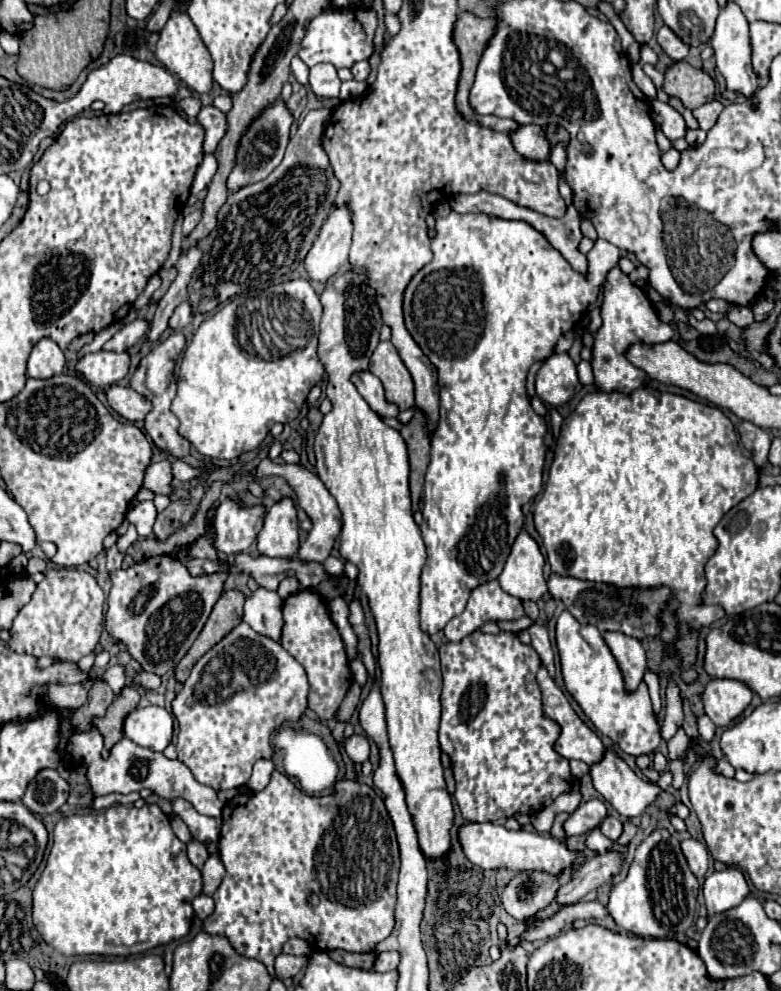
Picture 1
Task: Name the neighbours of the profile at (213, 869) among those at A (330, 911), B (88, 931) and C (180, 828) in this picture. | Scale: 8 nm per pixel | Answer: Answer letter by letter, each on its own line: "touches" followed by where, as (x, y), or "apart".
A: touches (223, 877)
B: touches (202, 881)
C: apart

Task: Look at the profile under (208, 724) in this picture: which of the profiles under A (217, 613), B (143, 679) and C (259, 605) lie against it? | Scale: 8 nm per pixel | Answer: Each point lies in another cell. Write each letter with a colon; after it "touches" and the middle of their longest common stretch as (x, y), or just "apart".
A: touches (209, 649)
B: apart
C: touches (259, 632)

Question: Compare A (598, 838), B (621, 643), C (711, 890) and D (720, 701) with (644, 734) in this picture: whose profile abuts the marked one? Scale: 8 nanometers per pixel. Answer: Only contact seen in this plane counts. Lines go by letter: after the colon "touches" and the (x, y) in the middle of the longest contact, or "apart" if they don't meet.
A: apart
B: touches (618, 665)
C: apart
D: apart

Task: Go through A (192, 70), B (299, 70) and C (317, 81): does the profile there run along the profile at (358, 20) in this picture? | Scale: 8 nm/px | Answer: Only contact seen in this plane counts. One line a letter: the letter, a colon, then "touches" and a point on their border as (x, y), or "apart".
A: apart
B: touches (303, 61)
C: touches (324, 62)

